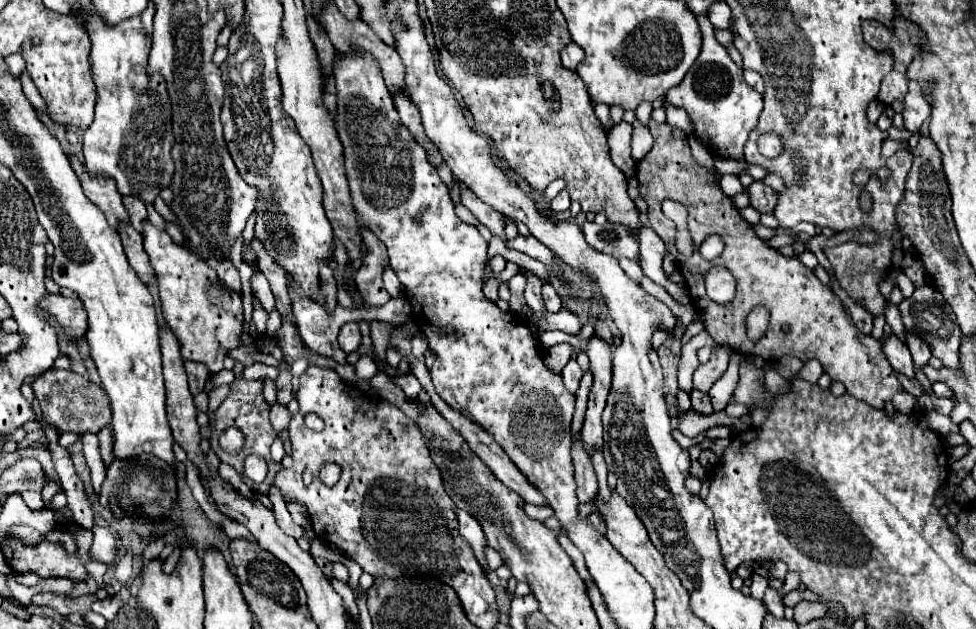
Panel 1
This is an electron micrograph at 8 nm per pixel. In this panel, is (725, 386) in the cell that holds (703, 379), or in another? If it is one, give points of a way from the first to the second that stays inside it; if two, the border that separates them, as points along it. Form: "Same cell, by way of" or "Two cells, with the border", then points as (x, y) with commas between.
Two cells, with the border (708, 393), (712, 389), (712, 386), (724, 375), (724, 372), (726, 372), (726, 370), (728, 369), (729, 357), (733, 351)

